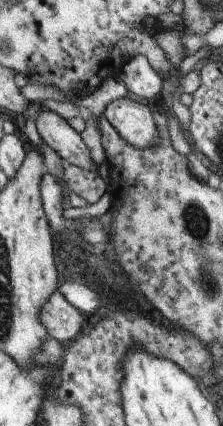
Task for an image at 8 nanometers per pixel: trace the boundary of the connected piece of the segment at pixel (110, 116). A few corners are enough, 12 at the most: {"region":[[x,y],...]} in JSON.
{"region":[[124,96],[103,114],[130,146],[156,146],[152,106]]}

